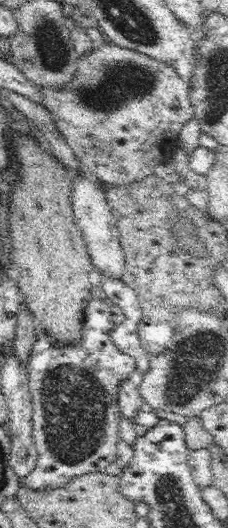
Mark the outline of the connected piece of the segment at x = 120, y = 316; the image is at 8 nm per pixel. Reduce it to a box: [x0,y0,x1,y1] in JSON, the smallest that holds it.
[19,297,137,490]

